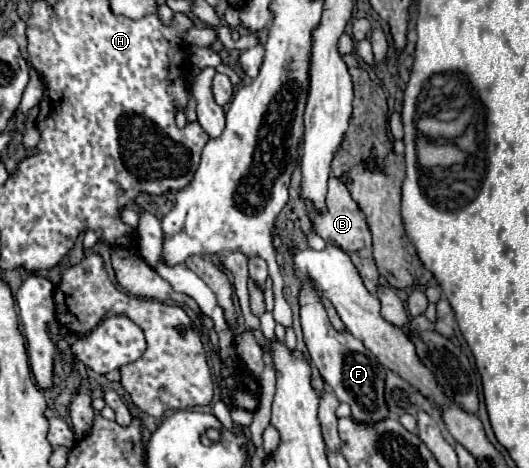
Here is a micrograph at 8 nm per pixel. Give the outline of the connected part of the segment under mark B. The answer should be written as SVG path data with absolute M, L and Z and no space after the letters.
M330 178L328 180L328 196L326 196L326 210L324 212L316 212L314 208L310 208L310 222L314 226L314 232L326 240L328 244L332 246L338 246L342 248L354 262L354 266L358 268L360 276L364 278L364 286L376 294L376 288L378 288L378 280L380 280L380 274L378 274L378 268L374 264L374 258L372 258L372 242L370 242L370 230L368 230L368 224L366 224L366 216L364 212L358 208L358 204L352 200L346 184L340 180L340 178Z

